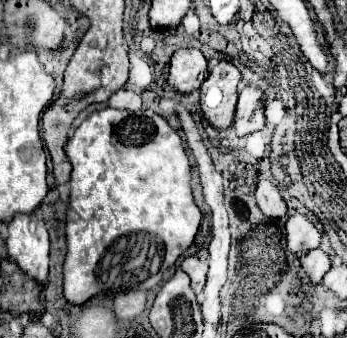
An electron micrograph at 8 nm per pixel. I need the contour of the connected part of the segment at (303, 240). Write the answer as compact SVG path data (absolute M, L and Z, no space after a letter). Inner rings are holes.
M295 214L285 224L285 240L287 240L287 248L293 254L299 254L303 250L319 248L321 234L307 216Z

